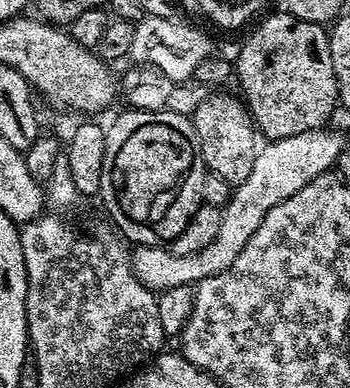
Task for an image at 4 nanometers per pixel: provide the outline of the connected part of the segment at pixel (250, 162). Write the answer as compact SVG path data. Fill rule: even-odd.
M228 91L213 92L216 93L213 97L201 100L190 116L198 135L198 147L202 151L205 170L218 175L218 179L226 179L226 183L235 187L246 183L250 170L254 168L258 130L247 104L239 96L231 97L224 92Z

